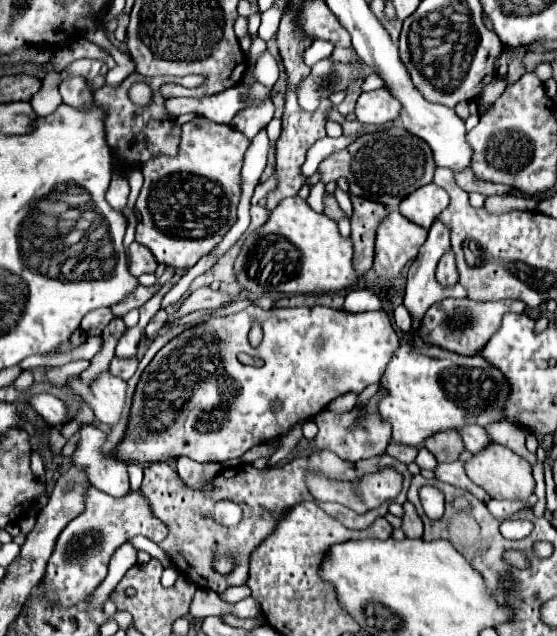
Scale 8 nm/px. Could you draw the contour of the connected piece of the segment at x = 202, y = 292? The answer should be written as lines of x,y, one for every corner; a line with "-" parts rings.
210,288
194,290
194,292
182,302
182,306
174,312
174,316
168,318
168,322
164,324
164,328
168,328
168,326
174,324
178,318
182,318
182,316
186,316
186,314
190,314
190,312
196,312
196,310
202,310
202,308
206,308
206,310
210,310
210,308
220,308
222,304
228,304
228,302
230,302
228,294
224,294
224,292
220,292
220,290
210,290

